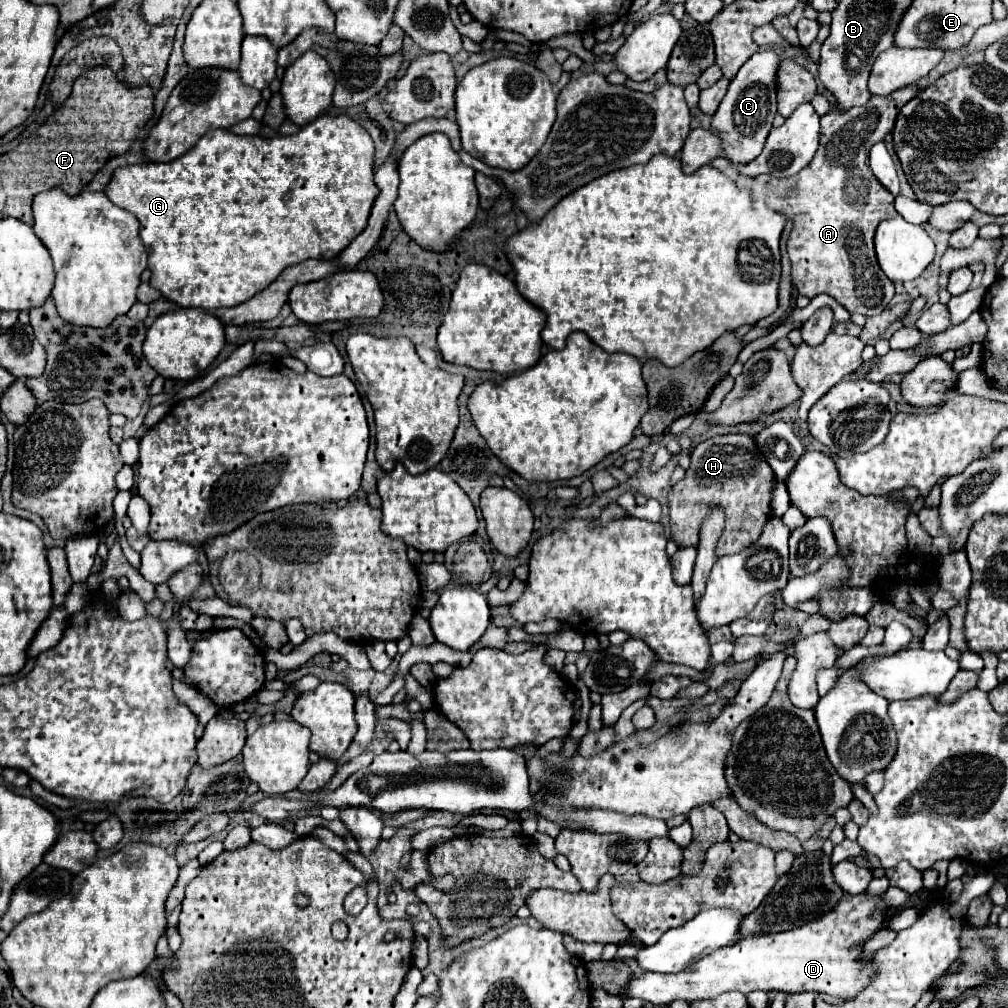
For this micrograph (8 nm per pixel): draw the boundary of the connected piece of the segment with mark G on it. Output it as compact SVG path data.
M321 115L313 123L305 125L297 135L289 137L273 137L263 139L257 135L235 135L227 129L215 129L209 131L205 137L197 141L197 145L185 153L183 157L169 161L169 163L141 163L141 165L125 165L113 173L113 181L105 187L105 195L121 209L131 211L139 221L139 237L149 253L149 269L151 269L151 287L161 291L169 301L177 303L179 307L195 307L213 311L217 307L227 305L239 305L247 299L251 299L255 293L263 291L269 283L273 283L279 273L295 263L307 261L307 259L337 259L339 253L367 227L367 219L373 207L373 201L377 199L379 191L373 179L375 159L373 159L373 141L371 135L353 119L347 115Z

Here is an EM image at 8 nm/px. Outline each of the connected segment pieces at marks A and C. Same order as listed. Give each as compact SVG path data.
M907 85L885 97L873 95L861 107L851 107L849 111L835 109L829 115L823 115L819 149L811 159L811 163L793 177L787 177L787 179L775 179L769 175L737 177L737 185L741 189L751 191L753 197L763 197L769 205L773 205L773 209L785 213L793 221L793 231L787 241L787 253L793 265L791 269L793 285L797 287L799 295L807 295L813 299L819 293L827 293L839 305L843 305L849 313L859 313L865 317L879 315L885 309L885 295L887 295L887 305L893 299L895 285L891 279L885 277L885 273L881 273L881 267L875 257L873 235L877 225L883 219L893 219L897 211L893 207L893 195L875 179L875 175L869 169L869 151L875 143L883 141L883 137L893 129L897 113L917 93L919 93L917 85Z
M761 49L755 53L735 75L731 81L727 95L723 97L719 109L713 115L711 131L721 139L721 147L725 157L733 165L747 165L753 159L759 157L763 151L765 139L771 131L773 117L777 113L777 101L775 101L775 73L779 67L779 55L775 49Z

